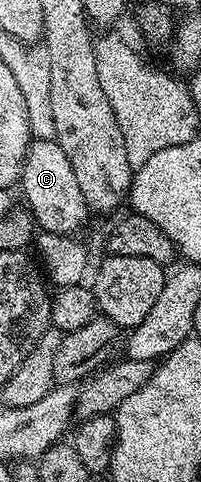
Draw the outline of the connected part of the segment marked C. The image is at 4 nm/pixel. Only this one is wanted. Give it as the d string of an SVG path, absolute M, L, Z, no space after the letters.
M33 139L26 150L26 163L22 165L22 177L20 187L22 194L26 197L25 205L28 207L39 231L48 234L69 234L77 235L78 229L86 222L86 217L91 217L92 211L87 206L84 196L80 192L80 187L76 181L76 175L72 172L72 164L68 161L68 156L64 156L64 148L52 139Z

